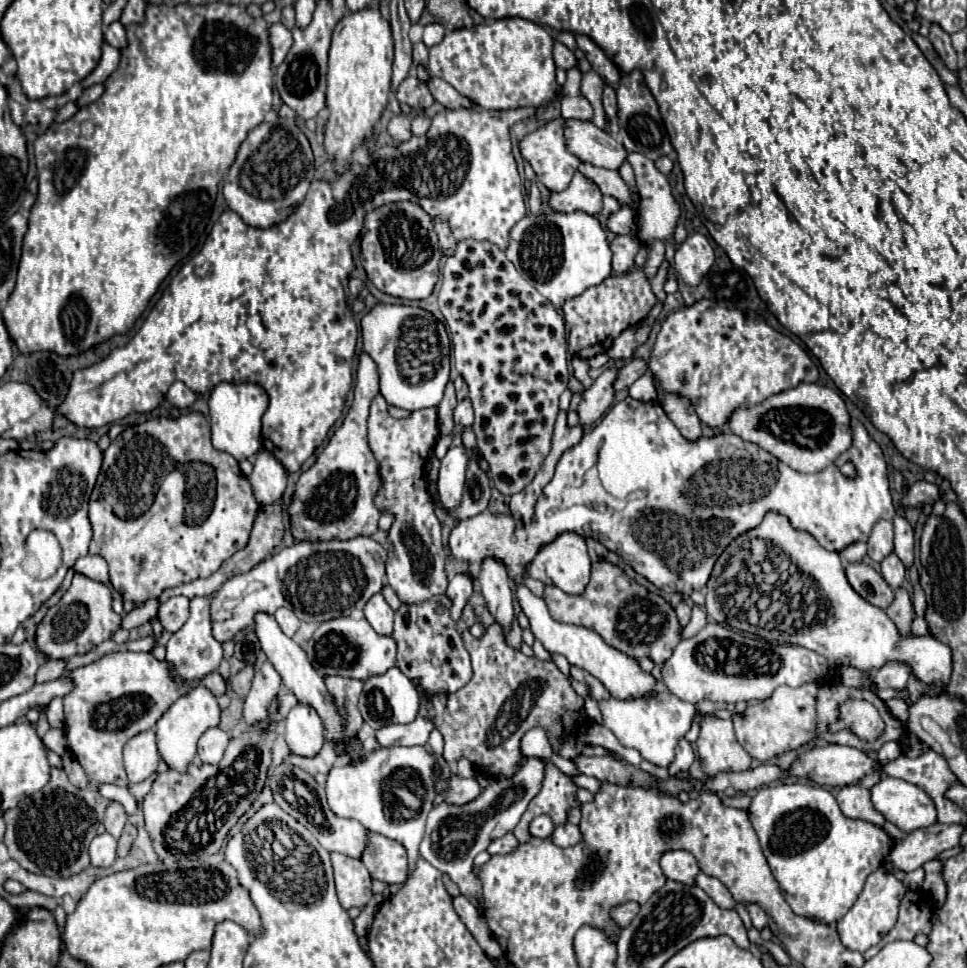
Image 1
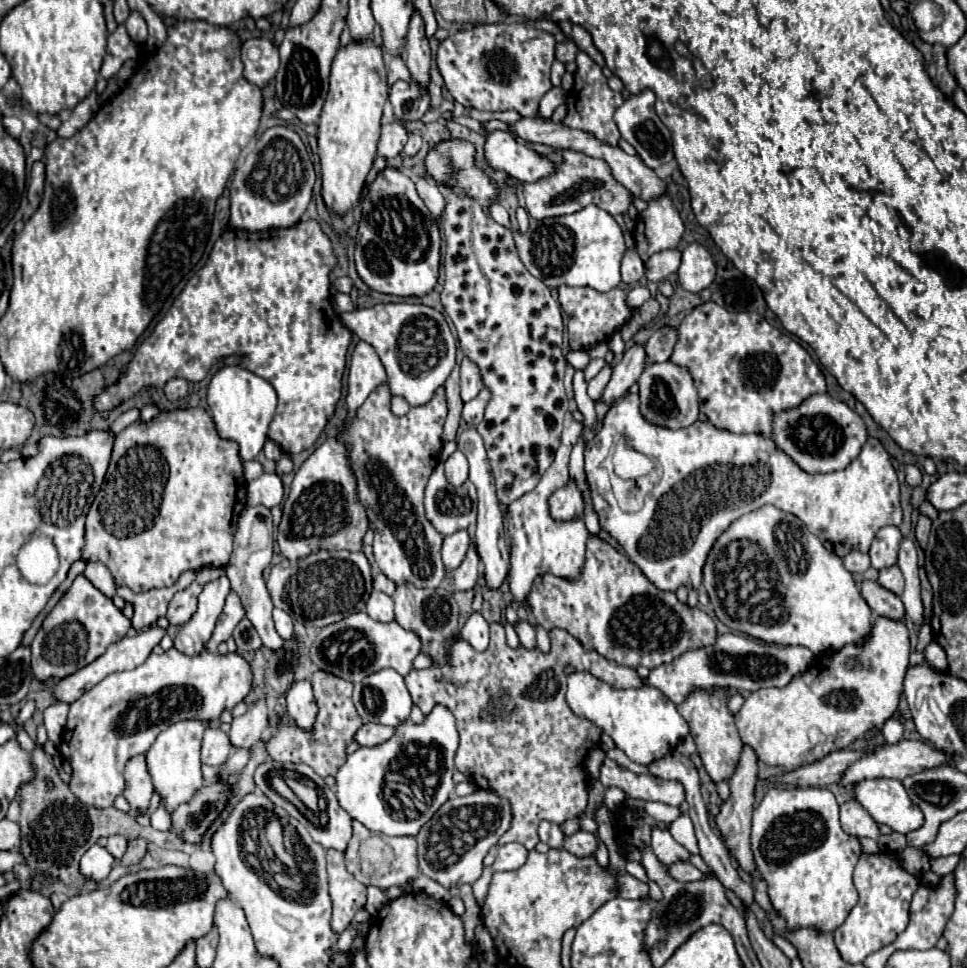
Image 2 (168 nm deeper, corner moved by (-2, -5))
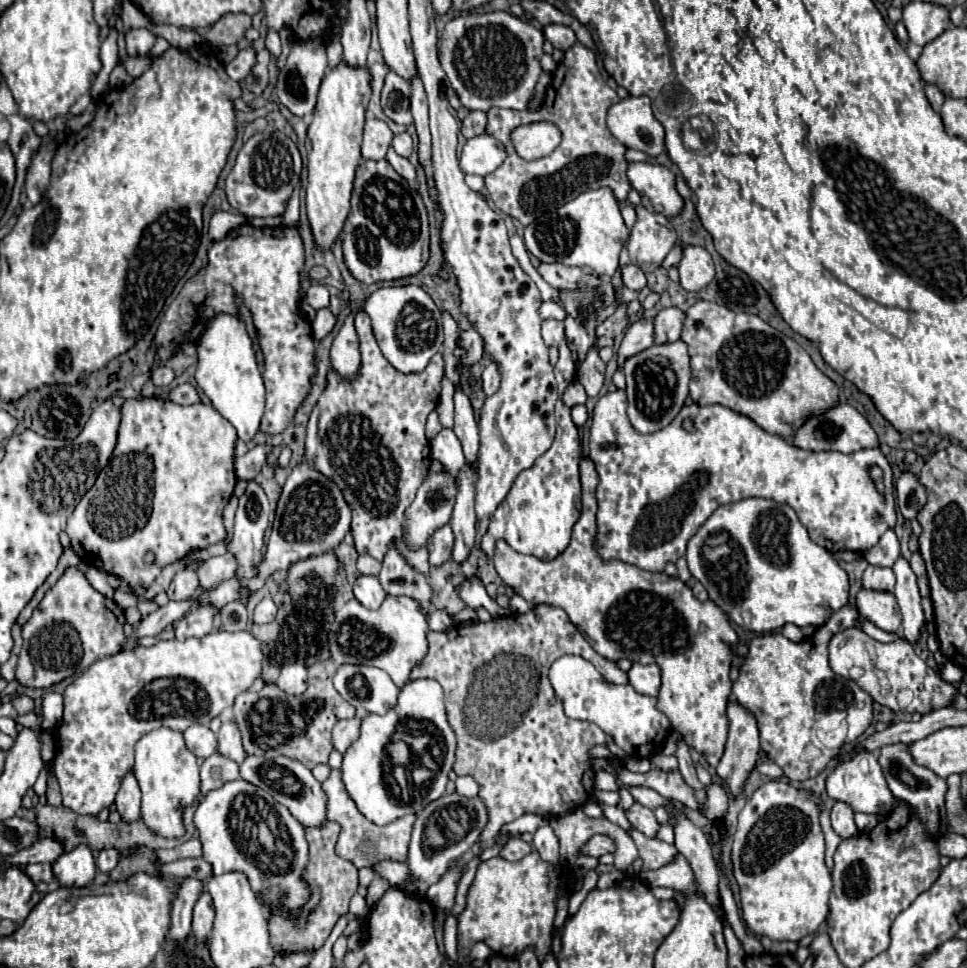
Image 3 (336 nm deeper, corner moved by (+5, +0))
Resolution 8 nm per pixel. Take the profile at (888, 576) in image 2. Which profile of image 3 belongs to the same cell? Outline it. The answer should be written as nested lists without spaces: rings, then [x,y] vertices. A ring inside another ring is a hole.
[[[868,566],[864,572],[864,588],[866,590],[882,590],[882,592],[894,592],[894,572],[890,568],[876,568]]]

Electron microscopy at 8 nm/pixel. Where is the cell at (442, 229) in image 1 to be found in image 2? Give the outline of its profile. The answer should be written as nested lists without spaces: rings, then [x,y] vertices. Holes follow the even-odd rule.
[[[419,177],[419,179],[417,179],[417,193],[419,193],[419,197],[425,201],[425,205],[427,205],[427,209],[431,211],[433,219],[437,221],[437,219],[443,215],[443,211],[445,211],[445,197],[443,197],[443,193],[439,191],[439,187],[437,187],[435,183],[429,183],[427,179]]]

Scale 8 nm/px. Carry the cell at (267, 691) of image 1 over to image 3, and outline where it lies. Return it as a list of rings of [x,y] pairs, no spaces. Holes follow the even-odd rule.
[[[234,720],[222,724],[220,732],[218,732],[218,752],[230,760],[234,760],[236,764],[242,764],[246,758],[246,752],[242,748],[242,738],[240,732],[234,724]]]

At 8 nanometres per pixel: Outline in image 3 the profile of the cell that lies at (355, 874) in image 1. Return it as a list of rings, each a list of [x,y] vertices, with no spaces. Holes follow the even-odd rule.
[[[324,822],[322,826],[304,828],[306,840],[308,840],[308,864],[306,864],[306,882],[310,884],[312,896],[306,906],[302,906],[298,916],[290,916],[290,910],[286,910],[280,902],[270,902],[268,908],[272,912],[268,920],[270,930],[270,946],[274,946],[276,952],[304,952],[304,950],[318,950],[326,942],[330,930],[334,928],[336,920],[348,912],[350,898],[354,896],[358,888],[358,870],[352,862],[346,862],[334,852],[336,838],[340,832],[340,826],[336,822]]]

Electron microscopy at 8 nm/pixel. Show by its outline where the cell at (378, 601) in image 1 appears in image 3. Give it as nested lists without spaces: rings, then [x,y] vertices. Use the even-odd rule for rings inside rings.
[[[358,576],[354,582],[354,596],[362,606],[376,610],[384,602],[386,592],[376,576]]]

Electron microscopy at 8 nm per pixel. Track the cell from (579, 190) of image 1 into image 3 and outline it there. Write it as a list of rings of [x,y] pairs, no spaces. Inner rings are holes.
[[[580,42],[568,48],[564,60],[554,70],[550,84],[552,86],[548,86],[540,108],[534,112],[530,110],[518,112],[518,110],[502,110],[502,108],[488,110],[486,134],[494,136],[504,144],[506,160],[498,170],[484,176],[484,184],[496,208],[520,220],[522,226],[528,226],[546,210],[560,208],[562,204],[574,200],[578,194],[586,190],[608,186],[614,190],[614,196],[622,202],[626,200],[632,188],[626,176],[628,170],[628,160],[624,158],[626,146],[620,144],[606,126],[606,112],[612,104],[618,102],[618,94],[600,76],[594,52],[582,46]],[[542,120],[552,122],[560,128],[562,142],[550,156],[542,160],[526,162],[512,148],[510,132],[516,126],[542,122]]]

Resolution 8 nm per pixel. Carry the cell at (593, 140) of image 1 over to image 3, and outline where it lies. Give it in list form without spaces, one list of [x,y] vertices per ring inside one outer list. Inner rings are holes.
[[[630,162],[628,178],[642,196],[642,206],[674,218],[682,212],[684,200],[676,192],[676,174],[656,162]]]

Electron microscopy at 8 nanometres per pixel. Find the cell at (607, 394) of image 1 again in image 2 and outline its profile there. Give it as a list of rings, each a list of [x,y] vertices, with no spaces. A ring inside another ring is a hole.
[[[633,345],[631,349],[625,351],[621,363],[615,365],[613,375],[599,401],[611,405],[619,397],[623,397],[629,391],[629,387],[637,383],[643,369],[645,369],[645,349],[641,345]]]

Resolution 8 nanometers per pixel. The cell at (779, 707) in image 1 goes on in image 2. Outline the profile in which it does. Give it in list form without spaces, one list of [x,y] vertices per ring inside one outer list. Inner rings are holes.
[[[875,617],[871,635],[863,645],[845,645],[833,655],[817,657],[809,671],[797,675],[783,689],[773,687],[749,693],[741,711],[735,715],[735,725],[739,729],[741,741],[755,751],[759,761],[773,767],[779,765],[785,771],[813,763],[831,751],[843,749],[851,741],[859,739],[861,733],[865,733],[869,727],[881,727],[897,711],[905,671],[909,667],[909,655],[911,643],[905,621]]]

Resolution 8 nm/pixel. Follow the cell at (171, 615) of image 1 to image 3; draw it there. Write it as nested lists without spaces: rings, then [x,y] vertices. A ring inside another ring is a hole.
[[[184,568],[180,570],[174,580],[170,582],[168,588],[168,596],[170,600],[188,600],[194,596],[194,590],[198,590],[198,574],[192,568]]]

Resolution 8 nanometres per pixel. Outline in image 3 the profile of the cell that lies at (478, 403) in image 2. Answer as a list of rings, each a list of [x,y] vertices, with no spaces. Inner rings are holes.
[[[490,362],[486,366],[486,370],[482,372],[482,388],[484,392],[490,396],[498,390],[500,386],[500,374],[498,374],[498,362]]]

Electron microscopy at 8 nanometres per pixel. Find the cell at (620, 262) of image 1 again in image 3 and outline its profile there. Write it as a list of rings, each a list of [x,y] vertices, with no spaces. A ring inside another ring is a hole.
[[[634,264],[624,266],[622,278],[624,278],[624,286],[630,288],[630,290],[634,290],[634,292],[640,292],[640,290],[646,286],[646,276],[644,276],[644,272],[642,272],[638,266],[634,266]]]

